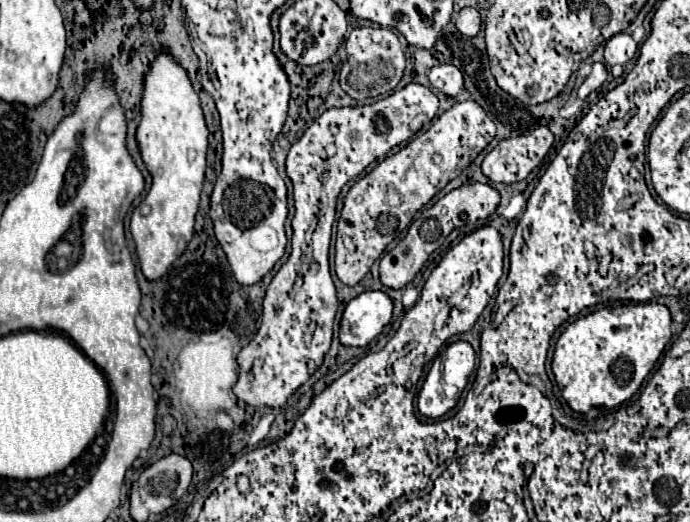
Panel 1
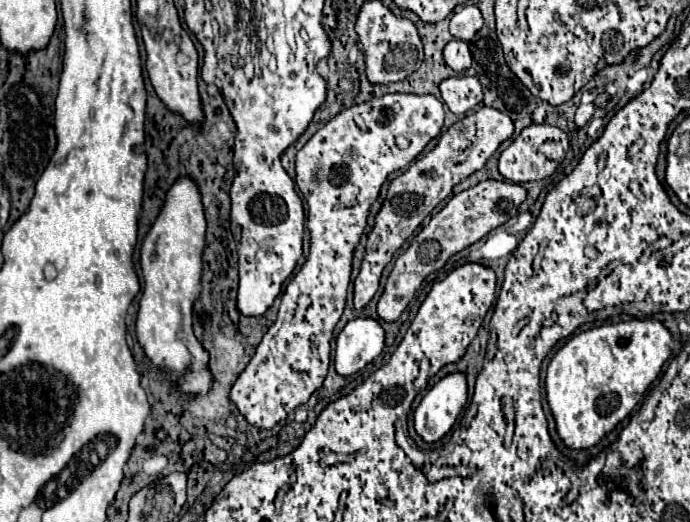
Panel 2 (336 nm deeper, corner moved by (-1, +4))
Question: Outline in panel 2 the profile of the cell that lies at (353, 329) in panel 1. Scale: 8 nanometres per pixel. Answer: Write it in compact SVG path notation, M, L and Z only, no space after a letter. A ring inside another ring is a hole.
M352 319L336 339L336 373L342 377L354 375L384 349L384 329L374 319Z

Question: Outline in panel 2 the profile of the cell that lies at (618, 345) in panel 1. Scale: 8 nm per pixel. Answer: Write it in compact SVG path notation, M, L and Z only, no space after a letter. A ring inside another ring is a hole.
M654 319L592 327L556 351L546 373L546 401L562 443L572 451L594 447L644 397L672 355L670 331Z

